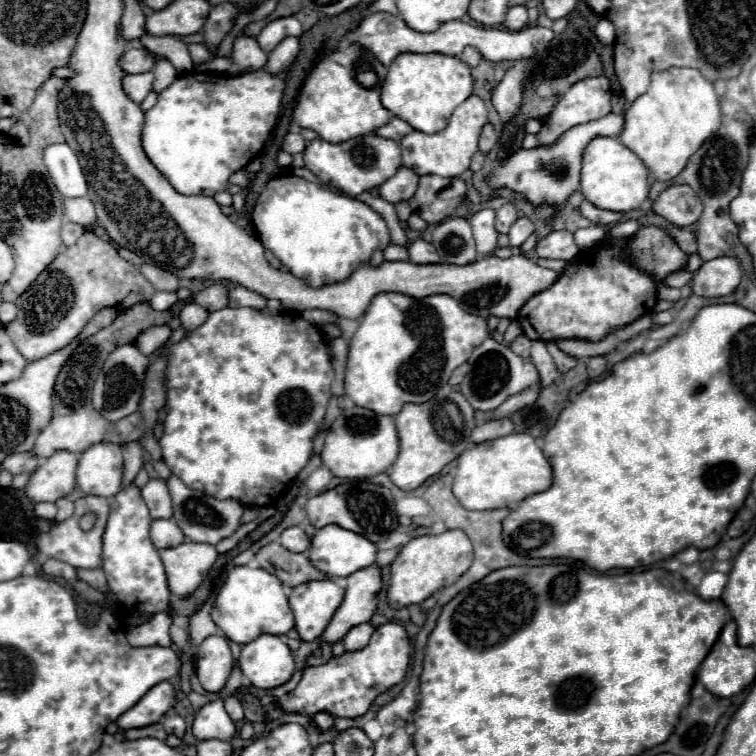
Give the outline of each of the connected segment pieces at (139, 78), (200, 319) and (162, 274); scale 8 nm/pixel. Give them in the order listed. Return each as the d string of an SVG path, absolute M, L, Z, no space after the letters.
M143 72L143 74L125 74L123 78L123 90L127 92L127 96L131 96L131 100L135 100L137 104L143 102L143 98L151 92L153 86L153 72Z
M187 302L185 308L181 310L181 316L179 316L179 318L181 318L185 330L191 332L191 330L195 330L199 324L203 324L203 322L207 320L207 316L209 316L209 312L207 312L203 306L199 306L199 304L195 304L195 302Z
M143 264L141 266L143 276L155 286L155 290L167 290L167 292L175 292L179 288L179 278L163 268L157 268L153 264Z

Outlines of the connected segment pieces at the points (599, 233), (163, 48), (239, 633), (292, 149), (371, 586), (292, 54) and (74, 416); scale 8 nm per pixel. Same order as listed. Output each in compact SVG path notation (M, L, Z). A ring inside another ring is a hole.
M589 226L589 228L583 228L583 230L577 230L573 236L575 236L575 242L579 246L579 250L591 250L595 248L601 238L605 236L607 228L601 228L601 226Z
M145 34L141 36L141 44L149 50L155 52L159 56L165 56L179 74L187 74L193 70L193 60L187 52L187 44L183 44L181 40L173 38L173 36L153 36L153 34Z
M255 562L235 566L228 571L227 580L215 598L211 618L223 634L237 644L247 644L261 634L287 634L295 624L283 584L279 584L279 580L275 580L267 570L257 567Z
M291 130L291 132L285 136L285 140L283 140L283 150L289 152L291 156L303 152L305 146L307 146L307 142L303 140L303 136L301 136L297 130Z
M369 566L351 574L347 578L345 598L317 642L335 644L343 640L353 626L369 622L377 608L379 590L381 590L381 570L377 566Z
M291 36L291 38L283 40L273 52L269 52L269 60L267 60L265 70L271 76L277 76L277 74L285 72L293 64L297 54L299 54L299 38Z
M135 304L135 306L119 312L119 316L115 318L115 322L111 326L99 330L97 334L89 336L87 340L83 340L77 346L77 350L71 354L71 358L65 362L65 366L61 368L61 372L57 376L55 396L53 396L53 418L51 418L49 426L37 436L37 442L35 442L35 454L39 458L49 458L57 450L67 450L67 452L79 454L99 442L127 444L127 442L133 442L143 436L145 424L143 424L143 418L139 412L125 416L119 422L103 420L103 416L99 416L99 412L95 412L95 408L91 408L91 384L95 382L95 376L99 374L103 360L119 344L131 344L143 330L157 326L157 324L167 324L171 318L173 316L169 310L157 312L149 304Z

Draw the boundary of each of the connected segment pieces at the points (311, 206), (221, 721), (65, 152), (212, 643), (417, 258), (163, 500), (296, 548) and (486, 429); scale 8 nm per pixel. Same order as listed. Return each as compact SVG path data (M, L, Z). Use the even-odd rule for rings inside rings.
M295 174L271 178L259 194L251 218L261 244L269 248L291 274L311 286L345 280L359 264L369 262L377 248L383 250L391 242L385 220L365 202L331 192Z
M223 696L209 702L207 706L203 706L195 714L191 730L193 730L193 736L195 736L197 742L211 740L211 738L231 740L235 736L237 728L235 728L233 720L229 718L229 714L223 708Z
M51 144L45 148L45 166L57 190L67 196L85 196L87 182L75 152L67 144Z
M225 636L205 638L197 646L195 656L197 656L195 666L197 666L197 676L201 686L209 692L219 692L233 670L233 658L231 658L227 638Z
M421 238L409 242L407 250L409 250L409 260L415 264L437 264L437 262L441 262L433 244L429 244Z
M149 480L143 490L141 496L151 512L151 518L171 518L171 498L169 492L165 496L165 482L159 480Z
M291 526L287 530L283 530L281 538L279 538L281 546L285 546L291 552L307 552L309 550L309 536L303 532L303 528L299 526Z
M495 418L495 420L487 420L481 426L477 426L471 432L471 440L479 444L479 442L487 442L487 440L507 436L511 432L513 432L513 422L509 418Z

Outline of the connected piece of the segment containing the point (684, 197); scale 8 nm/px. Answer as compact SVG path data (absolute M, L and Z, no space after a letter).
M671 186L651 204L655 214L677 226L695 224L703 212L699 196L689 186Z

